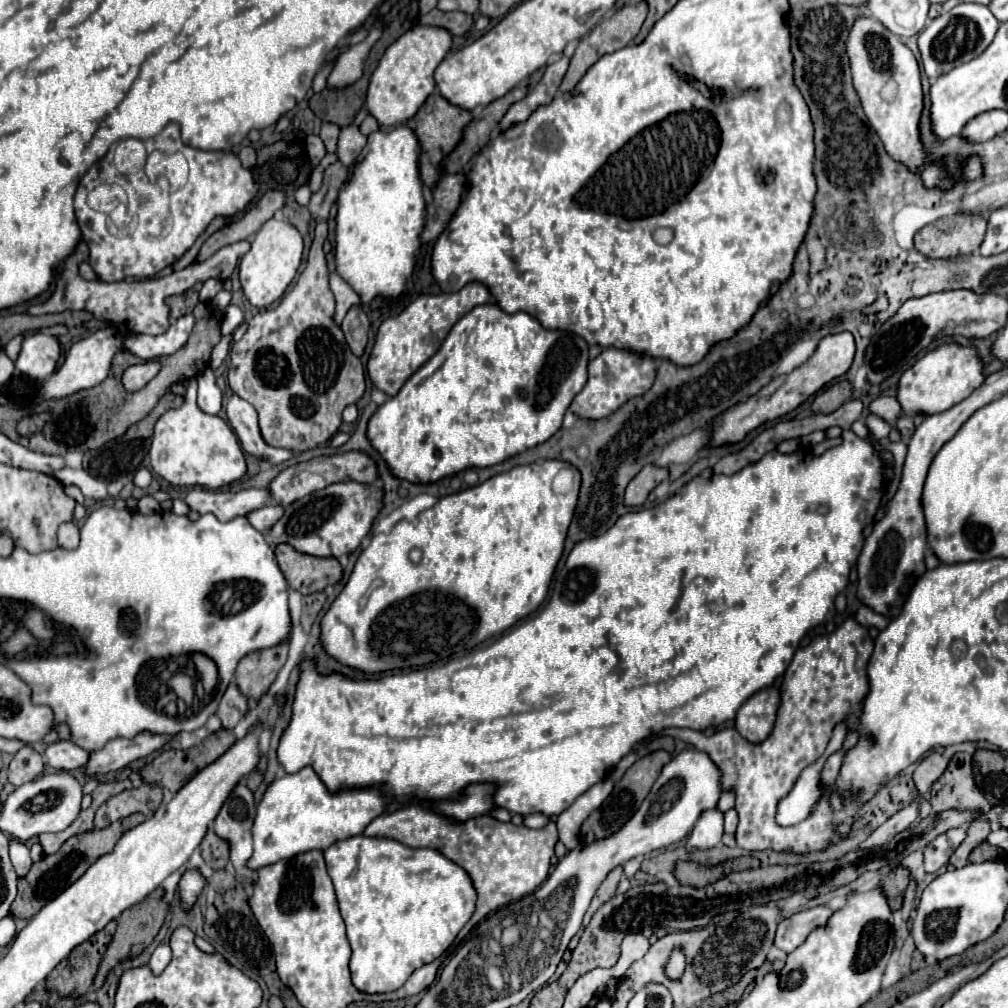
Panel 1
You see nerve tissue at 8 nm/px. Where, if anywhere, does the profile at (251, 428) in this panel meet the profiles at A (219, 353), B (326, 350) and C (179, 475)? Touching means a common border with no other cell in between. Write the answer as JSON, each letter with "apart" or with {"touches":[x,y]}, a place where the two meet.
{"A":"apart","B":{"touches":[258,424]},"C":{"touches":[236,436]}}

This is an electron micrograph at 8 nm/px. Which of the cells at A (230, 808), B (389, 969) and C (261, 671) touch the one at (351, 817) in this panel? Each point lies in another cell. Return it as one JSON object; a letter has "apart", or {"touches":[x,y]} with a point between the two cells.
{"A":{"touches":[252,840]},"B":{"touches":[343,839]},"C":"apart"}

